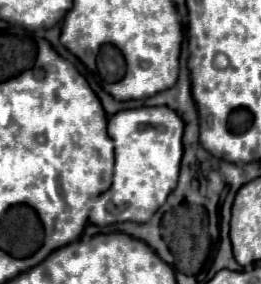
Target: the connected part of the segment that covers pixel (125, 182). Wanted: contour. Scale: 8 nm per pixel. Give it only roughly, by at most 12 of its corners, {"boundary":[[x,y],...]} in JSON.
{"boundary":[[169,106],[113,114],[113,184],[97,226],[147,222],[177,184],[183,120]]}

